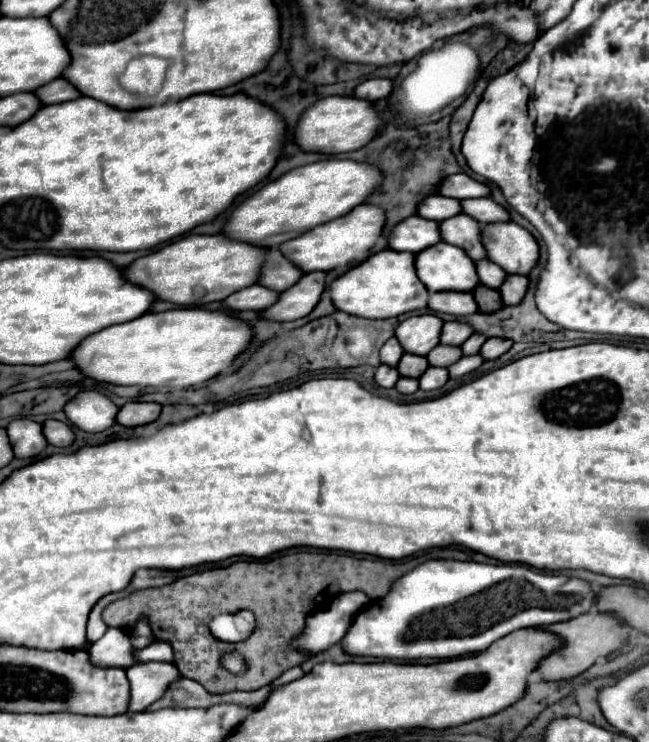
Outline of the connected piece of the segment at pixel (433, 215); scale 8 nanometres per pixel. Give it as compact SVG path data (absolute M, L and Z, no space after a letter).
M431 195L431 199L423 199L419 203L419 215L433 221L443 221L447 217L453 217L461 213L461 205L457 199L447 199L443 195Z

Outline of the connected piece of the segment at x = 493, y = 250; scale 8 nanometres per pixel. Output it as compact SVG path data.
M515 221L483 223L481 243L487 251L487 259L497 263L505 273L527 275L539 259L537 241Z

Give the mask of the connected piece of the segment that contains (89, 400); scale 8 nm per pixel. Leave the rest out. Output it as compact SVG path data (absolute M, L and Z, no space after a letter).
M81 391L65 405L67 419L87 433L99 433L115 423L117 405L99 391Z

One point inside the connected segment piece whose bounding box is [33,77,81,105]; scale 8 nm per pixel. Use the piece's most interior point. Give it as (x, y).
(57, 91)

